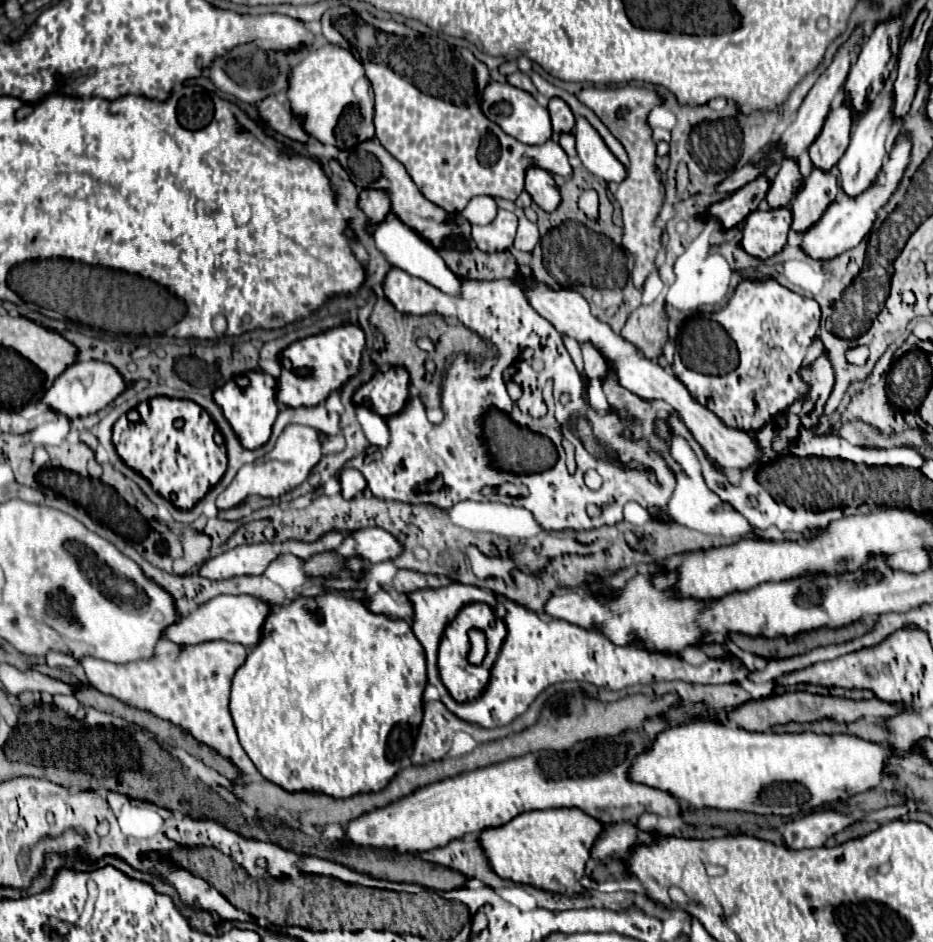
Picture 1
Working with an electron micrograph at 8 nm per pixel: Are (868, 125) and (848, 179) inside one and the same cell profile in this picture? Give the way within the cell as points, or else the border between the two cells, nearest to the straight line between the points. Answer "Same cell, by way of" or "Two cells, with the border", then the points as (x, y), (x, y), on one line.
Same cell, by way of (856, 152)

